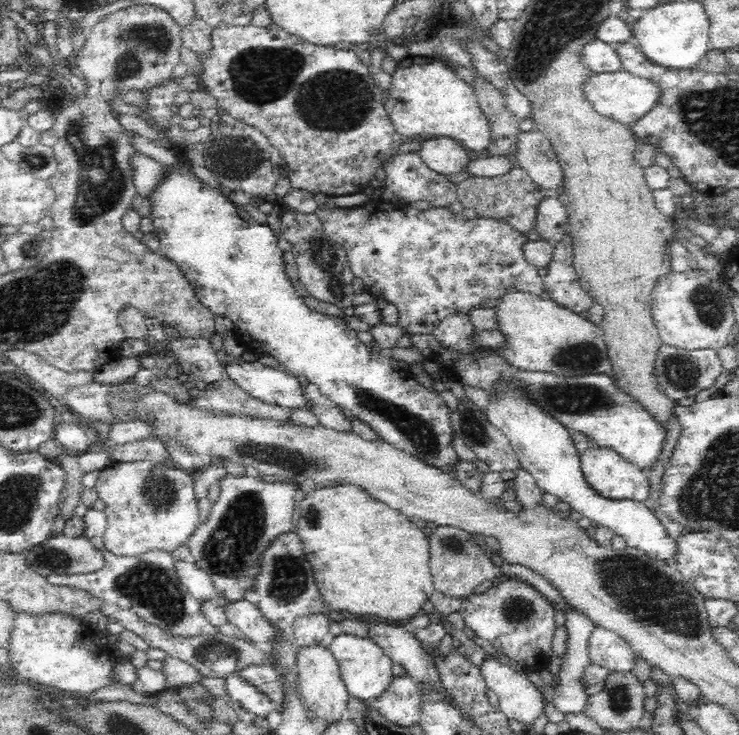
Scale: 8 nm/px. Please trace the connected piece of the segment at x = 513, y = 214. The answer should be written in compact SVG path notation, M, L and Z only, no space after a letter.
M514 166L510 172L494 178L471 176L457 183L458 201L465 208L473 208L478 217L490 217L507 221L512 228L520 232L535 230L537 208L541 200L554 196L549 191L538 186L532 177L520 166Z

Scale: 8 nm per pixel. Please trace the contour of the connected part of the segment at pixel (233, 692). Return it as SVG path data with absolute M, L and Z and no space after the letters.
M238 674L226 677L225 690L228 698L237 701L243 708L258 717L266 717L277 707L267 694L260 692L256 685Z

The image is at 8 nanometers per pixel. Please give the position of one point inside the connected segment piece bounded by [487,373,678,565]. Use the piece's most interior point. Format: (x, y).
(544, 447)

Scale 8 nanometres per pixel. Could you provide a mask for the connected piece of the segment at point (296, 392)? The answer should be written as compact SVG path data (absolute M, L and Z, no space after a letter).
M225 355L225 370L229 377L250 396L270 404L296 410L314 408L312 400L302 394L297 376L275 370L260 362L245 362L234 356Z

